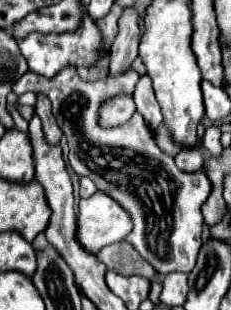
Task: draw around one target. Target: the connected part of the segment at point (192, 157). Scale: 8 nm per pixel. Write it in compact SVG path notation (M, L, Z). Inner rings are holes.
M199 127L199 147L189 147L189 149L183 149L175 161L177 161L177 167L183 169L183 171L197 171L203 167L203 161L205 161L205 151L203 151L203 135L205 135L205 129Z

